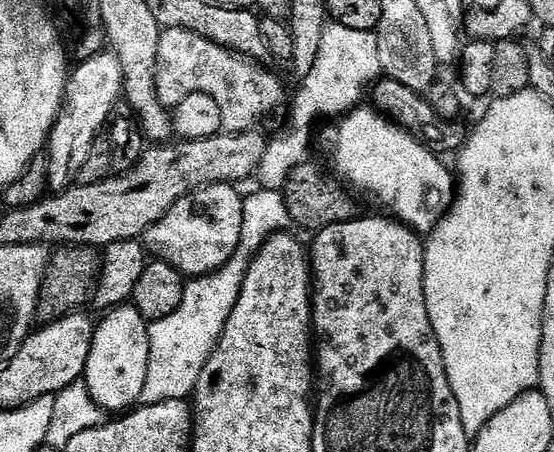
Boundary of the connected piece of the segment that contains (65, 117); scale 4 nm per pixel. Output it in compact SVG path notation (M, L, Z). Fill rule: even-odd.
M100 52L91 58L82 59L78 64L80 66L76 70L74 67L70 71L63 103L45 147L49 160L49 187L55 192L67 190L78 183L81 168L89 152L93 152L97 136L104 133L114 106L124 97L123 73L116 54Z

